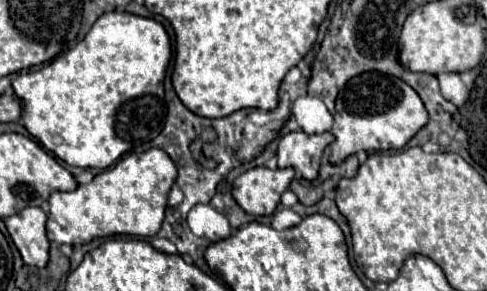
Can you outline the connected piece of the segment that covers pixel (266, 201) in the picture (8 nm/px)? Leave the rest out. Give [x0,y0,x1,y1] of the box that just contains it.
[232,167,292,215]

